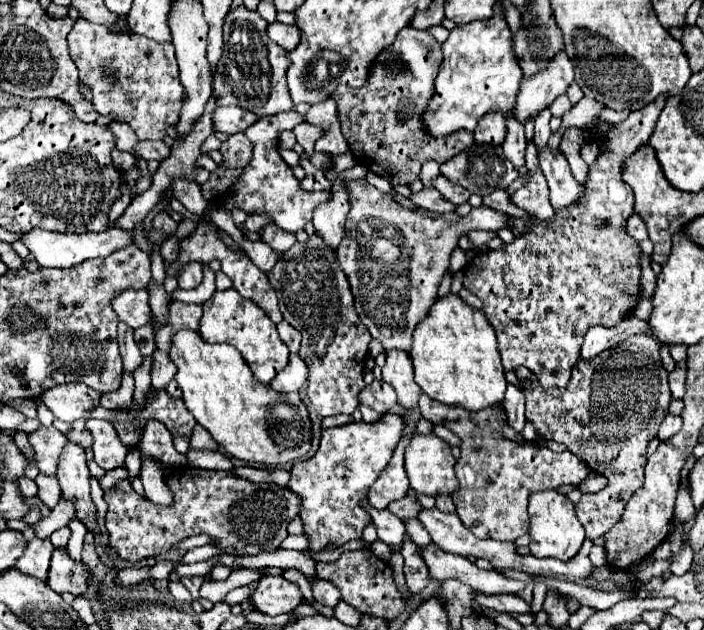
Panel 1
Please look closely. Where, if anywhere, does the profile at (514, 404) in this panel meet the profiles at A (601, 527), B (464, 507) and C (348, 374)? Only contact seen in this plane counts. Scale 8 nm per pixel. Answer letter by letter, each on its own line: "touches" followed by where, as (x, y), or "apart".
A: touches (525, 404)
B: touches (506, 413)
C: apart

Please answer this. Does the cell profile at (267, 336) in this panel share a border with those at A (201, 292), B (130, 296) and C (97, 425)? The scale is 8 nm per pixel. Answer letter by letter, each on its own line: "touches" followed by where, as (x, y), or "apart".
A: touches (209, 298)
B: apart
C: apart

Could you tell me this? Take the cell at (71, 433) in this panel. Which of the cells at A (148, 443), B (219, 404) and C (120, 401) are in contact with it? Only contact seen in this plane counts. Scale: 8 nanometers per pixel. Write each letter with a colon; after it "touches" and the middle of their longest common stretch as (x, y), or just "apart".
A: apart
B: apart
C: apart

